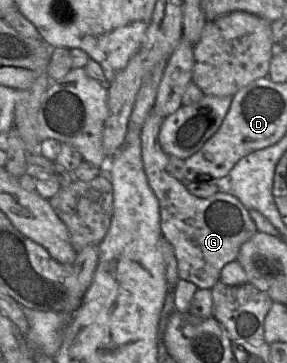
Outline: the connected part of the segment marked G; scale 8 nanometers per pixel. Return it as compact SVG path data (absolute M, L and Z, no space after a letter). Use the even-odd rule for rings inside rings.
M153 110L141 128L141 151L148 184L159 202L162 236L172 245L177 258L179 278L194 283L201 289L212 289L220 281L223 267L237 259L240 247L258 231L249 210L229 190L222 189L215 195L201 199L191 194L187 187L169 172L169 156L159 143L159 132L164 118Z

